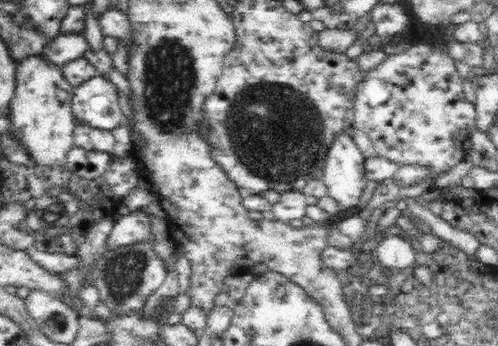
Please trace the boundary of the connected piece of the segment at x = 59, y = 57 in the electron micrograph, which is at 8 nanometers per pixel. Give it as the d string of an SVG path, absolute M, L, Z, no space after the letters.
M82 33L58 34L51 39L41 50L38 56L43 57L45 62L60 67L66 62L81 57L81 54L90 48Z

